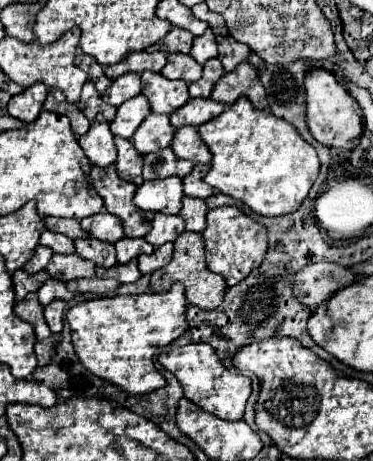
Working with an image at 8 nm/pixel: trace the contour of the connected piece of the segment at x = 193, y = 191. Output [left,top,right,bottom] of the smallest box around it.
[183,164,213,198]

